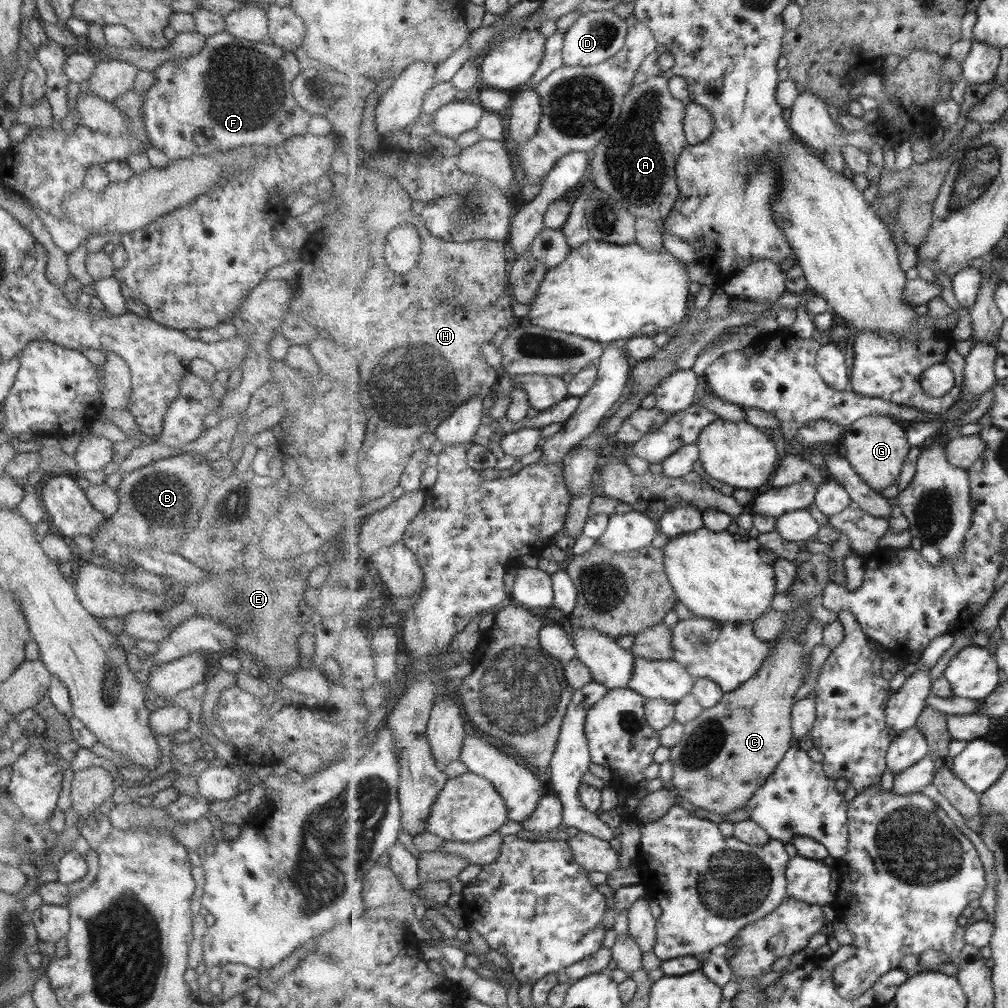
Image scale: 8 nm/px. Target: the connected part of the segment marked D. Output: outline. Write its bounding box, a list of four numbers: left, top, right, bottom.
[564,10,628,66]

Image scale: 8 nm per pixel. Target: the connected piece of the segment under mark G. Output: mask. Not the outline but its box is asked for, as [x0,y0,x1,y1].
[844,413,912,493]

